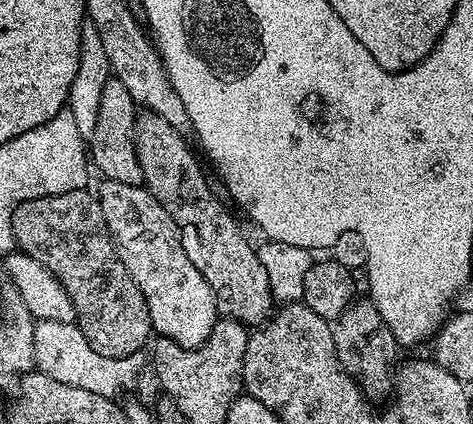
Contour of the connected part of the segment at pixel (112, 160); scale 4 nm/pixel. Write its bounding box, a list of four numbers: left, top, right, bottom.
[87,77,145,186]

